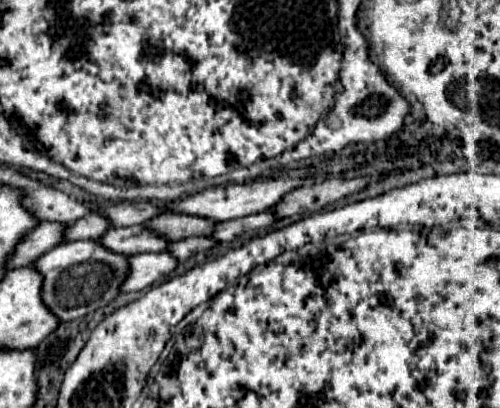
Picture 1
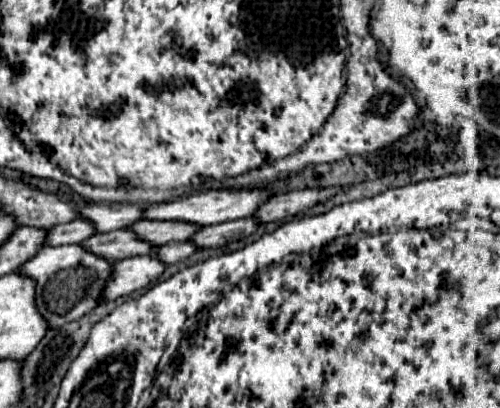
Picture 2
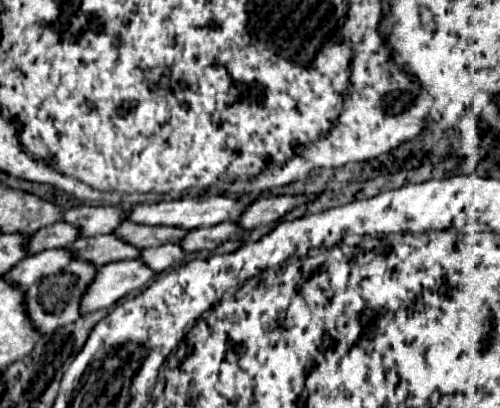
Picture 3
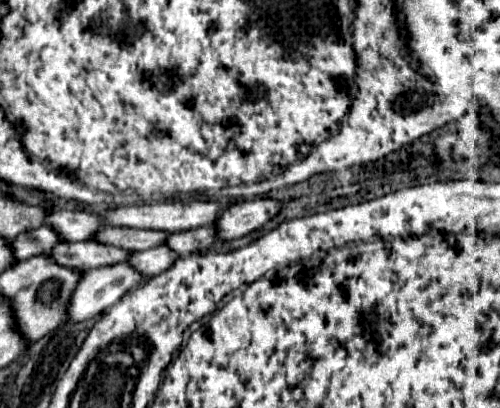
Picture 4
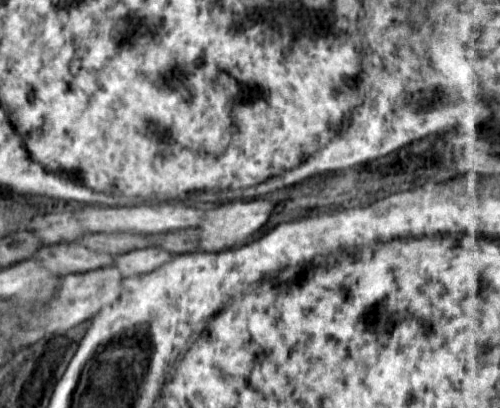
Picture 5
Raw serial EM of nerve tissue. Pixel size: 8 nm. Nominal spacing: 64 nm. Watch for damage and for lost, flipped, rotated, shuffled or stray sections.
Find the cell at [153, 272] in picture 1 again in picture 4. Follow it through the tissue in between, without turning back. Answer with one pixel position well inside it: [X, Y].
[98, 290]

